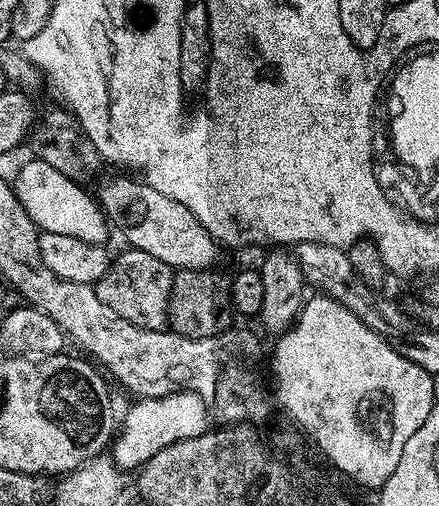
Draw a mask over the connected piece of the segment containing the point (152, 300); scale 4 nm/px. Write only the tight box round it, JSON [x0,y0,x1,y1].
[95,248,174,330]

